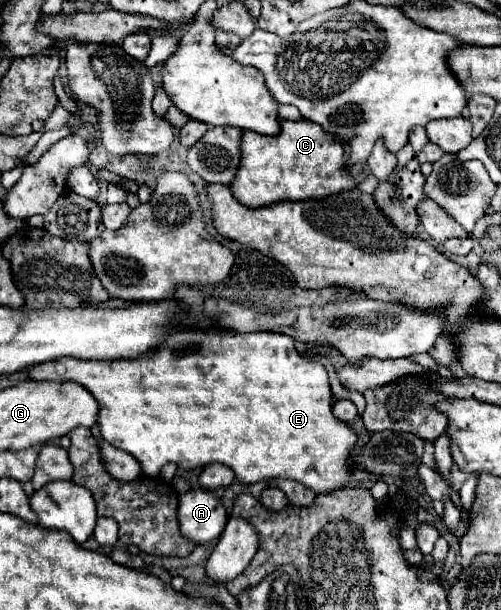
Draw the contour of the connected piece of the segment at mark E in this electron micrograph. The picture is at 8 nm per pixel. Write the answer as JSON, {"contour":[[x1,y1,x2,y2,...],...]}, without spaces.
{"contour":[[179,331,161,341,155,353,141,359,55,359,25,371,35,381,75,381,83,385,99,403,97,425,103,439,131,453,141,463,143,473,151,477,157,477,169,461,183,469,223,463,245,483,281,477,299,481,319,495,341,489,353,475,349,451,357,435,349,425,331,415,333,395,327,371,321,363,303,359,287,335]]}

